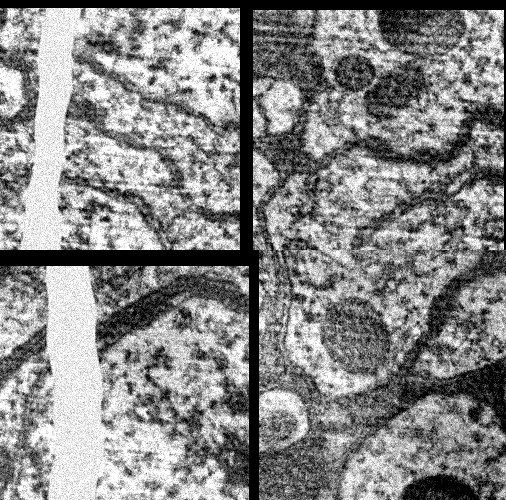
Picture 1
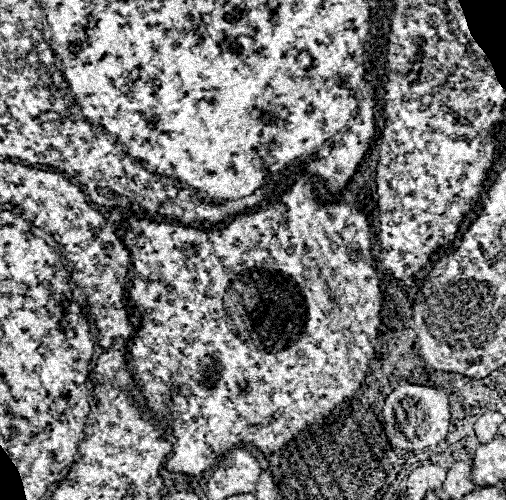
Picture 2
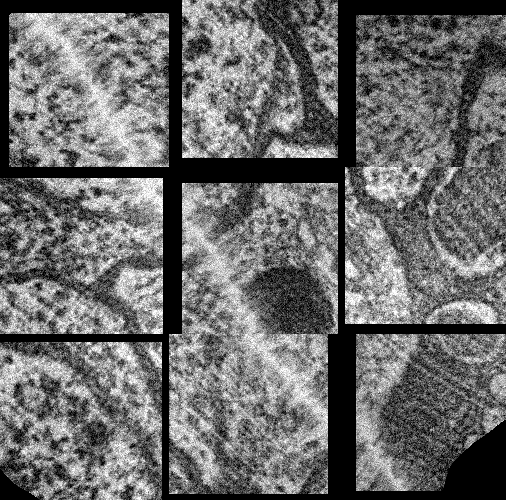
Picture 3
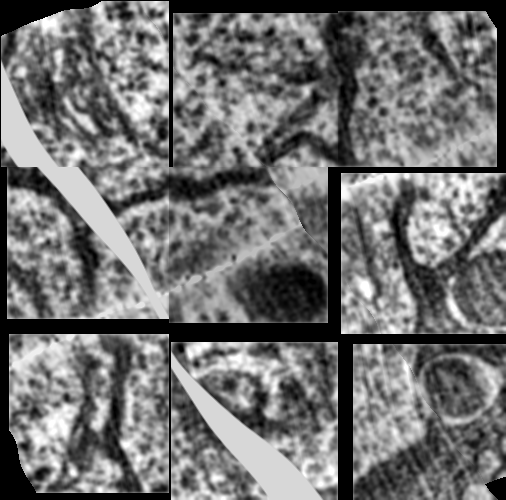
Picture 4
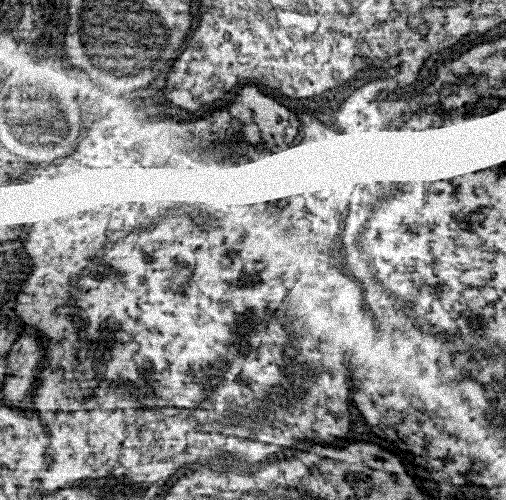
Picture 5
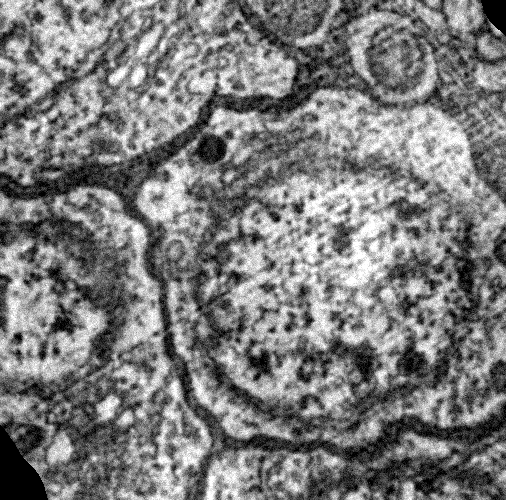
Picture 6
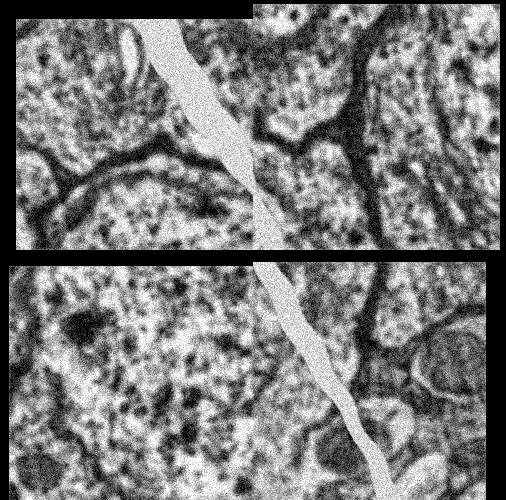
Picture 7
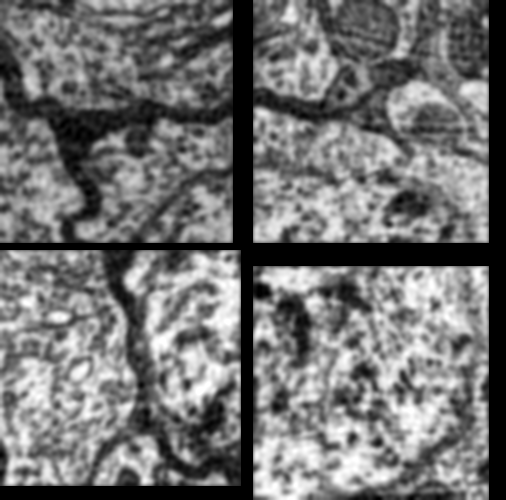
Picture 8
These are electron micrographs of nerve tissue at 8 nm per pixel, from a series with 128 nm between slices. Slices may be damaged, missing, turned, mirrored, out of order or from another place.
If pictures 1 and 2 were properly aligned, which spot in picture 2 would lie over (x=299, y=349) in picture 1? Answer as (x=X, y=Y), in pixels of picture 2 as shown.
(x=469, y=373)

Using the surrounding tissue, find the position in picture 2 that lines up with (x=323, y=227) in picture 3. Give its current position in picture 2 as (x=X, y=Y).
(x=328, y=245)

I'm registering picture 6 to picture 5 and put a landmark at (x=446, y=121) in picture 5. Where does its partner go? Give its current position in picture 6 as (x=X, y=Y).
(x=17, y=226)

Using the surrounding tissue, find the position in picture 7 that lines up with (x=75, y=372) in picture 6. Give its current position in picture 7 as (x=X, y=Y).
(x=203, y=34)

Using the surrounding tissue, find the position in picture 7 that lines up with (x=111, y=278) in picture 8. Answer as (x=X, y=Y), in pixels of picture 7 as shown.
(x=168, y=120)

